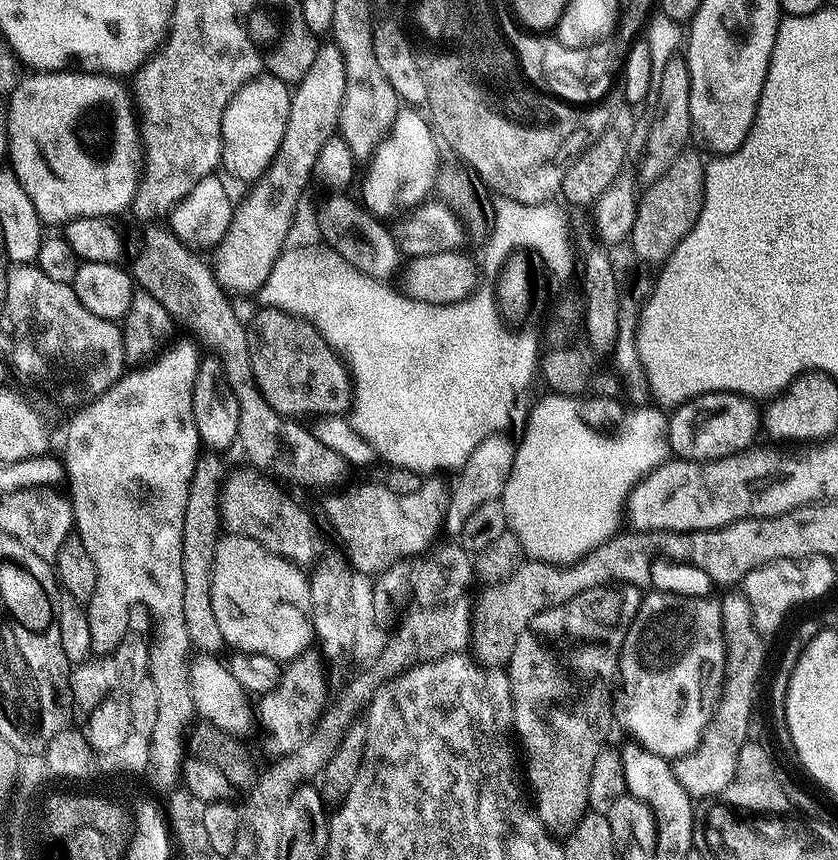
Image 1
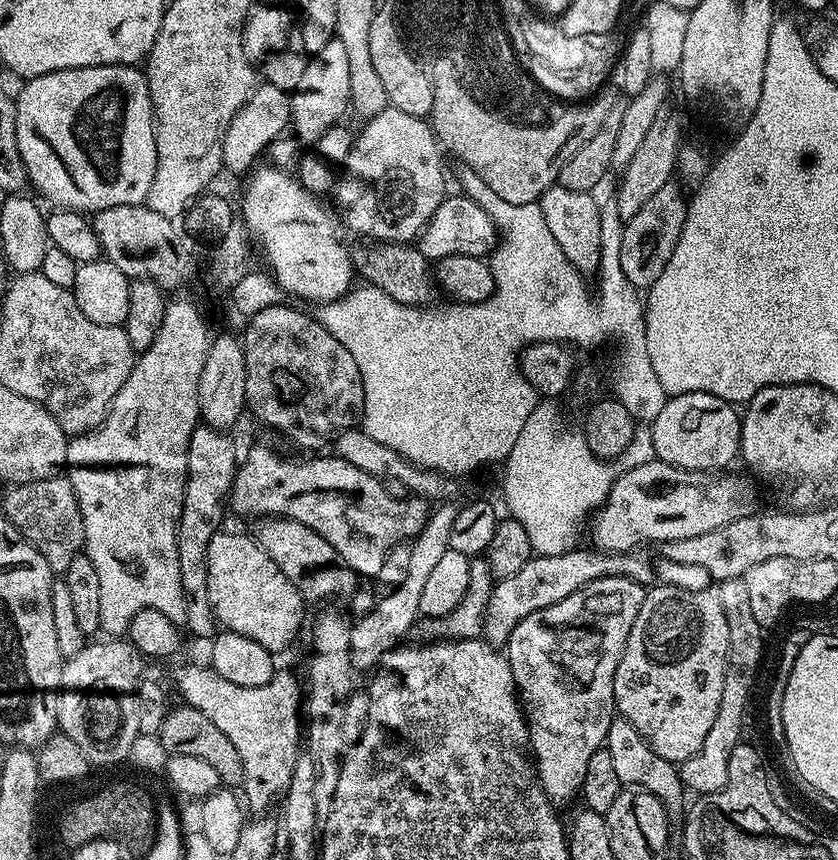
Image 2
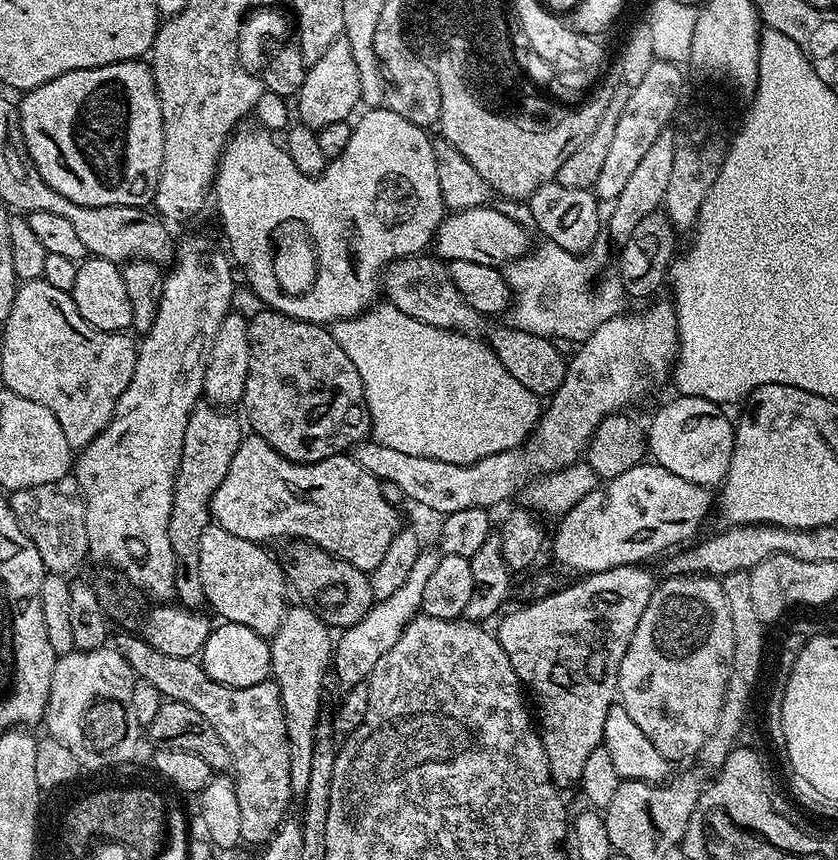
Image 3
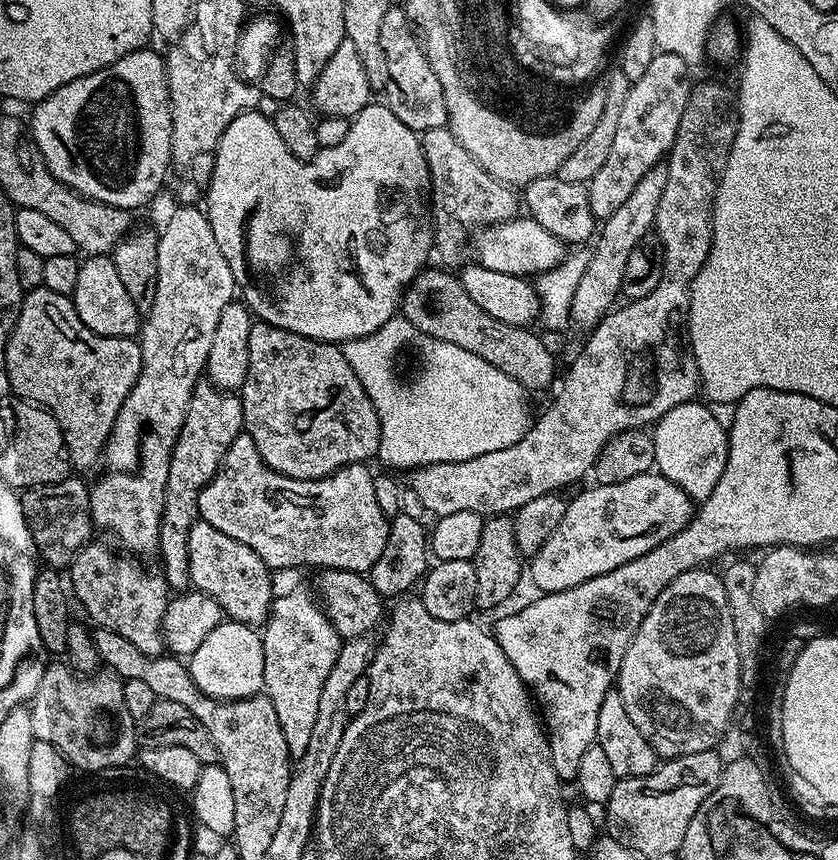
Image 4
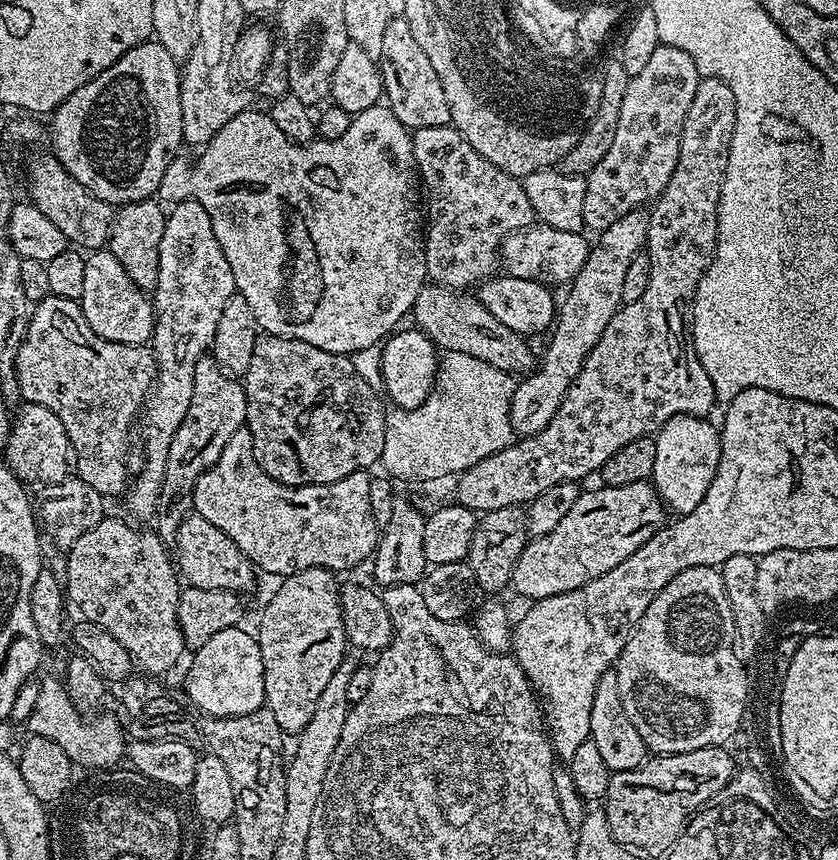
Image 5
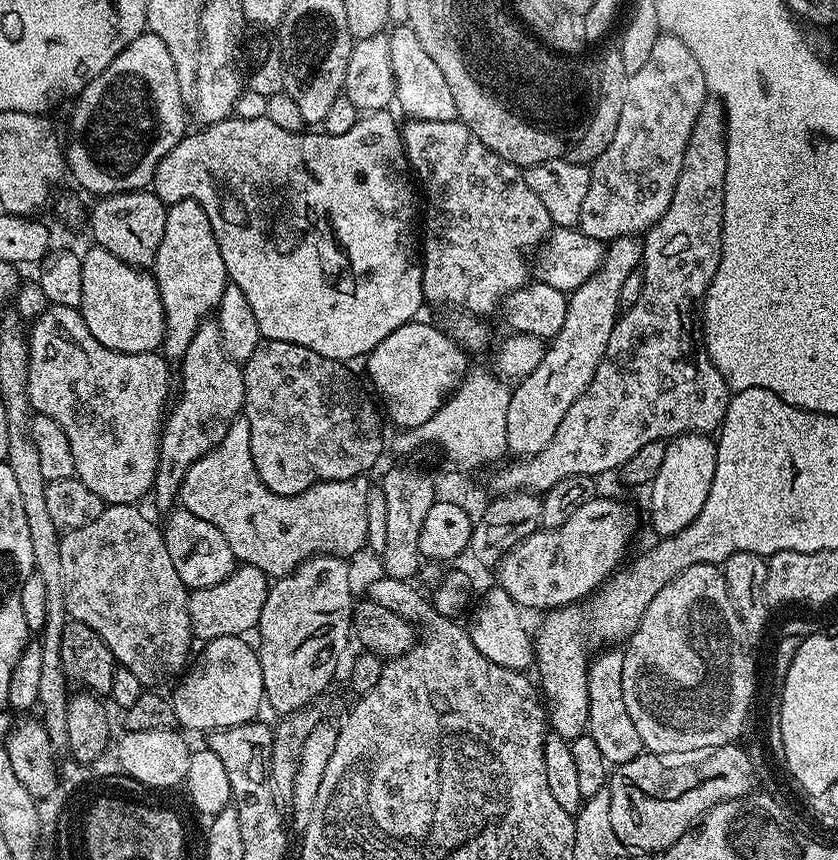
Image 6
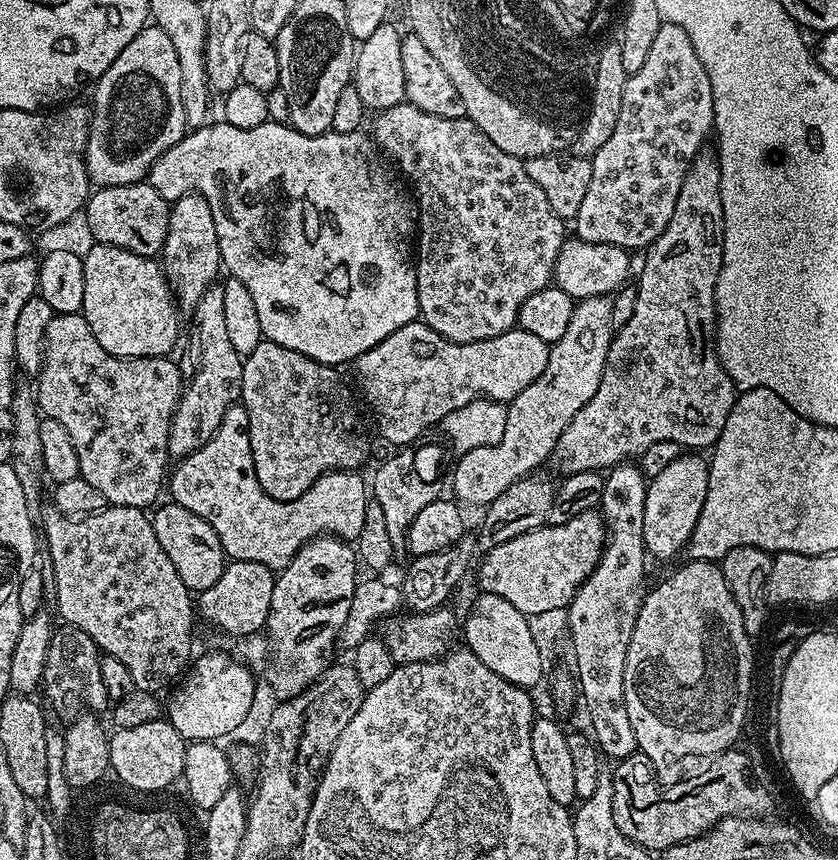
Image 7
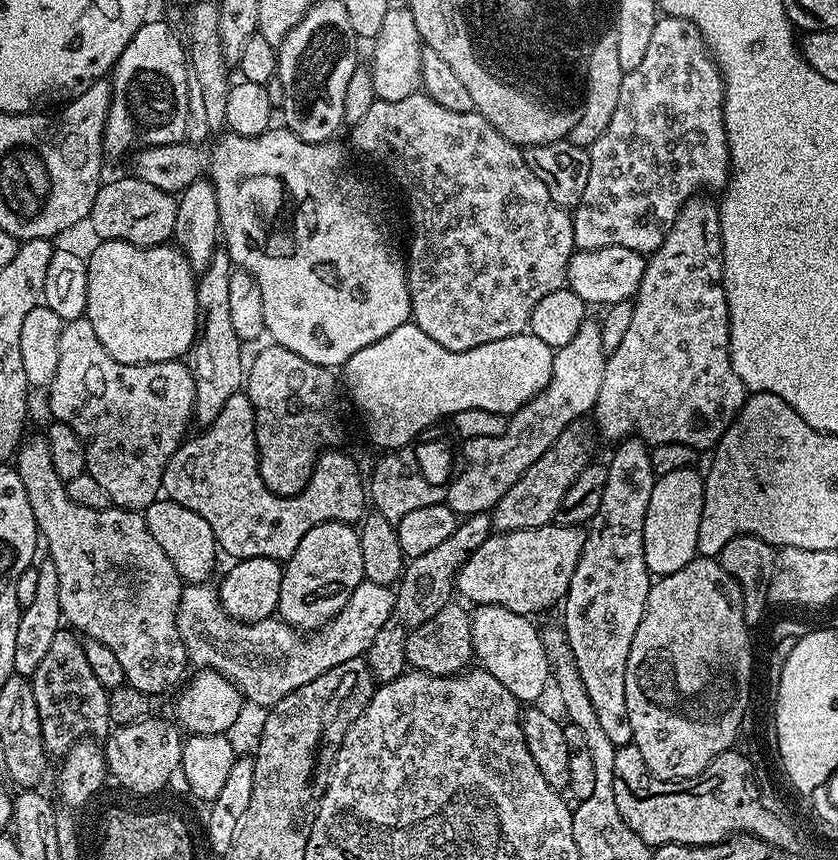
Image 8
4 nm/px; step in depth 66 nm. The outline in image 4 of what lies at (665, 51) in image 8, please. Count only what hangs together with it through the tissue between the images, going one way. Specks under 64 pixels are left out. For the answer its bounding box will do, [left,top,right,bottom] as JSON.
[586,51,692,222]

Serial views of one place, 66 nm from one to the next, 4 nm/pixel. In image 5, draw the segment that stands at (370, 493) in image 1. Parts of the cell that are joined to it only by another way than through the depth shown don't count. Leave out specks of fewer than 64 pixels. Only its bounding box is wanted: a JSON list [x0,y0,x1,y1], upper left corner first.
[192,426,381,578]

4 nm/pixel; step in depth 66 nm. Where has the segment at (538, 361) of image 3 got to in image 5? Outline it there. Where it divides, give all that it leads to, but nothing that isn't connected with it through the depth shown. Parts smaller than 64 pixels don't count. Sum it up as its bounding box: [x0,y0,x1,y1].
[412,282,537,376]

